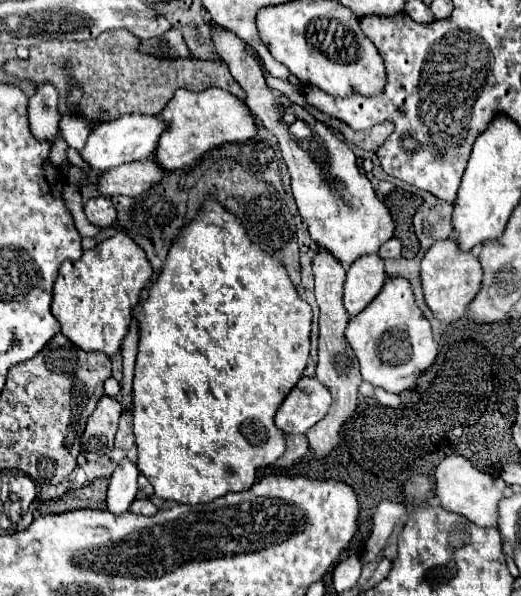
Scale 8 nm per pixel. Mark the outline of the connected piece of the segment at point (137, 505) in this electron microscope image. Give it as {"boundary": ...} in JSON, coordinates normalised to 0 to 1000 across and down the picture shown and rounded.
{"boundary":[[[259,839],[251,846],[251,859],[271,862],[271,866],[294,866],[301,859],[301,849],[290,839]]]}

